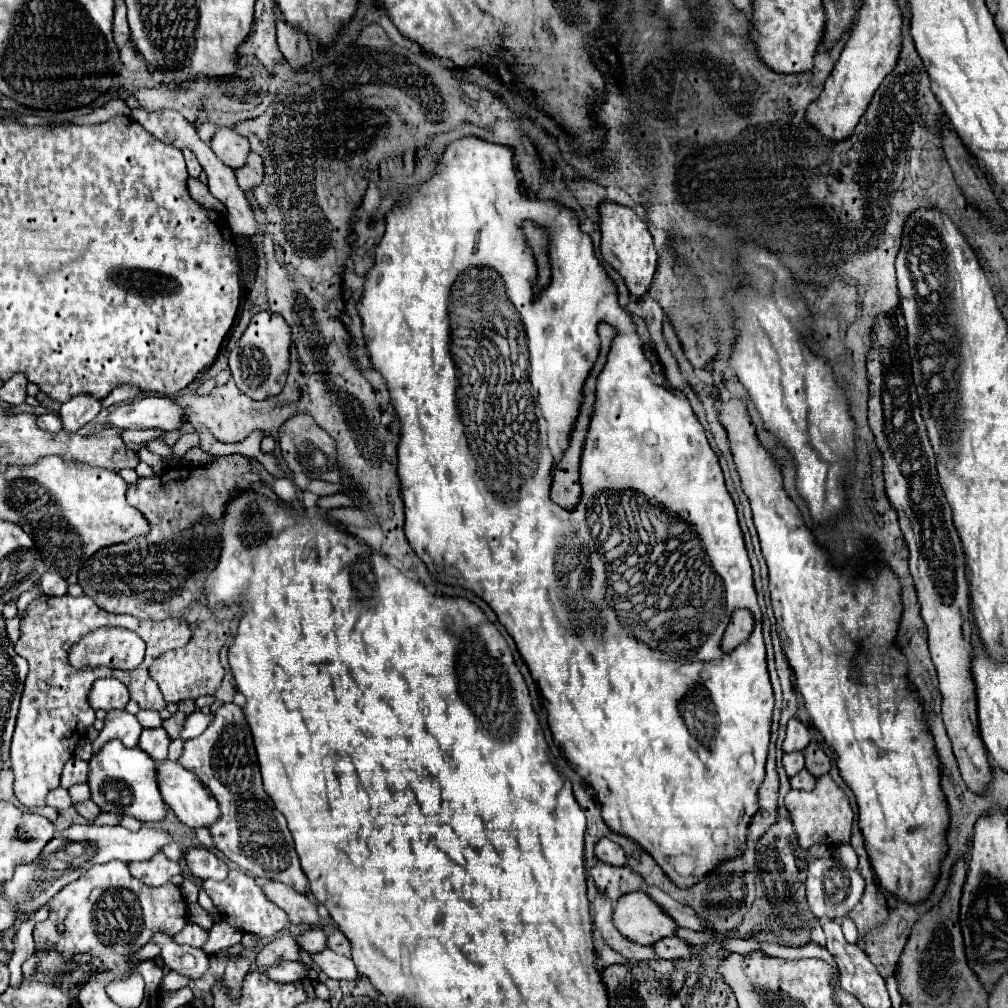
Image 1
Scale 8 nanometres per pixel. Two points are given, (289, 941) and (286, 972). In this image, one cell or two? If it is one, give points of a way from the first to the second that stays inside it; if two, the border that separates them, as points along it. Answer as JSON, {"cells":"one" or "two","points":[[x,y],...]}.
{"cells":"two","points":[[254,960],[258,967],[266,969],[269,969],[274,963],[278,962],[300,961]]}

